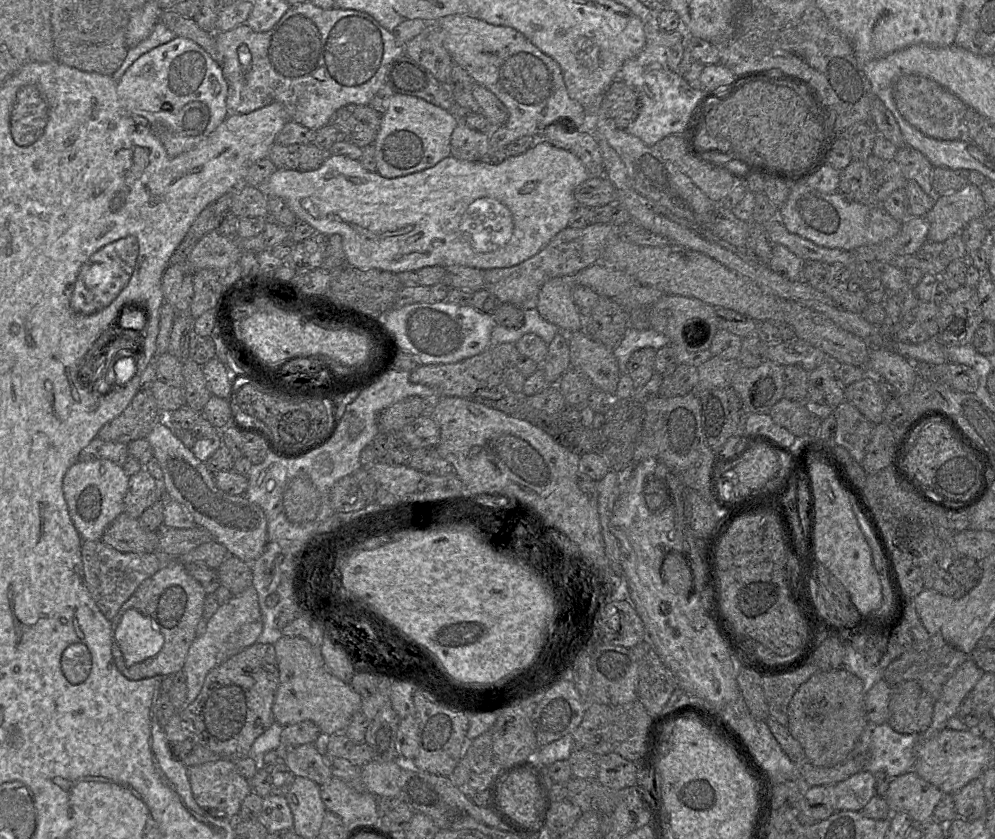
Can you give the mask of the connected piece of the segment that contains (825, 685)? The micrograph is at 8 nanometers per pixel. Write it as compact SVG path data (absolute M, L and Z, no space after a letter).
M843 667L815 673L798 688L788 706L787 728L801 744L807 760L818 767L833 767L851 757L867 725L863 682Z

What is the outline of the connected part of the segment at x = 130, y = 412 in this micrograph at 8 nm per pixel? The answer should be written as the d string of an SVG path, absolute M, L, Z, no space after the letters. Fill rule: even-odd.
M139 389L126 409L101 428L98 438L124 444L146 439L162 419L151 389Z

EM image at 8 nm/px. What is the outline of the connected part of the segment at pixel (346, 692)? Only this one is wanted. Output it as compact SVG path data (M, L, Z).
M282 635L274 647L279 670L279 685L272 706L274 720L281 726L310 720L318 726L323 738L344 732L352 715L361 709L361 695L352 689L349 683L345 683L326 668L320 647L313 646L308 640Z

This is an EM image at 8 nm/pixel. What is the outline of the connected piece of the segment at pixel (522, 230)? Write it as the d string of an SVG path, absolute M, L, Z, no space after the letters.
M538 141L529 149L527 150L524 154L521 154L519 156L515 157L508 157L506 158L502 163L498 165L492 165L489 164L483 160L479 161L462 161L454 158L453 156L449 156L439 163L437 163L435 166L425 169L420 172L412 173L409 175L401 176L401 177L396 177L392 179L384 178L381 175L379 175L377 172L372 173L366 170L362 164L360 163L359 160L353 160L347 156L343 155L329 155L324 163L316 170L312 171L295 171L295 170L276 170L267 180L265 183L264 187L257 187L257 188L263 188L264 191L268 196L277 196L281 199L283 199L291 208L291 210L295 213L296 217L298 220L305 221L309 223L314 229L316 230L316 233L318 235L322 236L331 236L333 234L338 234L342 237L342 242L343 242L343 249L345 252L345 255L348 259L348 263L350 267L353 268L358 268L360 270L370 270L370 269L378 269L378 270L383 270L383 271L388 271L394 274L398 274L401 272L407 272L407 271L416 271L419 269L422 269L424 267L428 266L441 266L441 267L449 267L449 266L464 266L464 267L470 267L478 270L488 270L488 269L494 269L494 268L510 268L512 266L518 265L534 255L536 255L538 252L540 252L559 232L564 230L565 228L568 227L569 220L575 211L575 209L578 207L578 203L576 202L575 196L574 196L574 191L575 189L584 181L590 179L591 176L589 175L587 169L581 162L581 160L570 153L567 150L561 149L561 148L556 148L552 146L551 144L547 143L546 141Z

